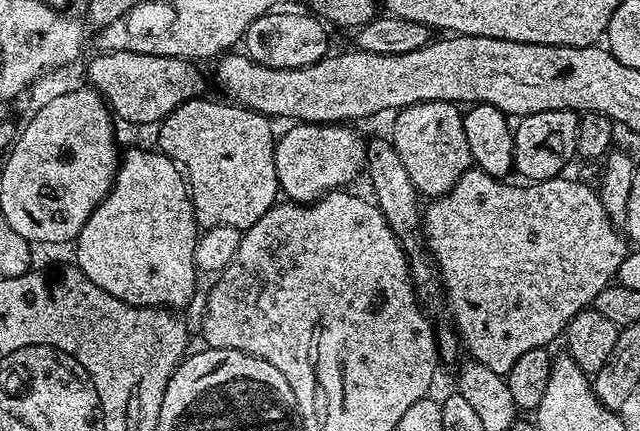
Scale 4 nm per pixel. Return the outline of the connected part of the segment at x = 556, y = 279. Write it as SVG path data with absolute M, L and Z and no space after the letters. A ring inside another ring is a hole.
M473 168L471 170L467 170L463 176L456 181L454 186L450 188L448 192L443 194L441 198L431 199L423 207L422 210L422 238L423 238L423 230L424 230L424 238L423 241L426 243L426 249L429 254L432 256L432 261L438 271L439 281L442 283L444 281L444 290L448 293L448 310L452 313L452 322L451 325L454 327L461 343L463 349L465 351L468 350L473 359L475 361L481 362L482 364L486 364L486 368L490 368L490 372L494 372L495 374L501 376L507 376L510 372L510 368L514 368L514 363L517 362L523 354L526 352L530 352L530 348L538 348L539 346L548 348L551 347L551 342L555 340L556 337L563 335L565 331L568 329L568 322L572 319L572 317L580 310L591 307L593 303L595 303L596 297L598 296L598 292L602 292L602 288L606 288L607 286L613 285L616 273L618 272L618 268L622 264L622 260L624 259L624 254L622 253L622 249L620 250L620 238L622 242L622 234L618 229L617 223L612 221L612 217L608 214L608 209L604 207L602 204L602 200L600 199L599 193L595 189L592 190L587 186L584 182L575 182L574 179L568 178L569 176L561 176L558 178L547 178L546 180L542 180L541 182L528 182L527 184L520 184L524 186L515 186L512 183L512 180L505 180L502 178L495 178L494 176L490 176L486 172L482 172L479 168Z

